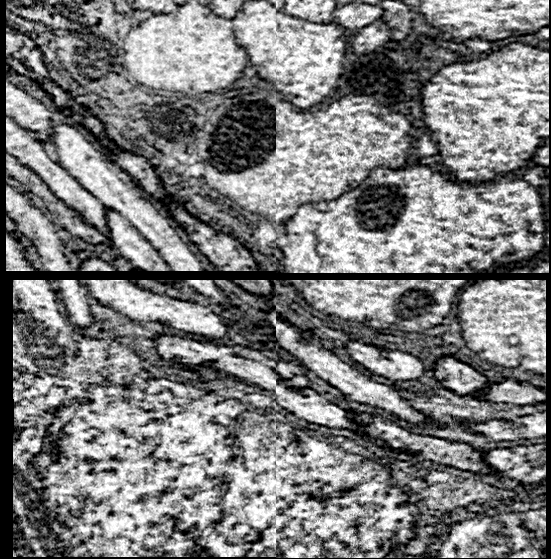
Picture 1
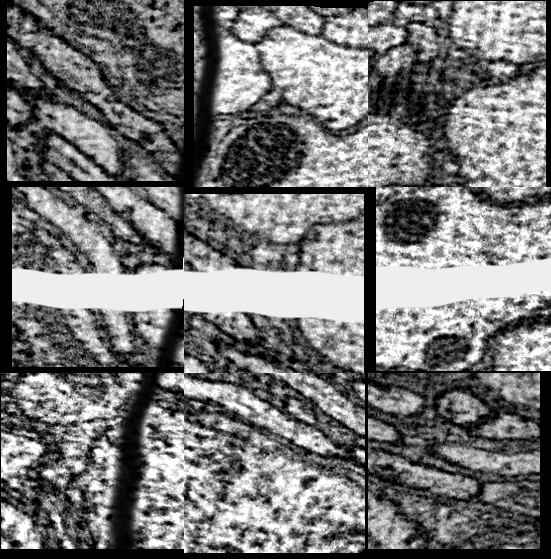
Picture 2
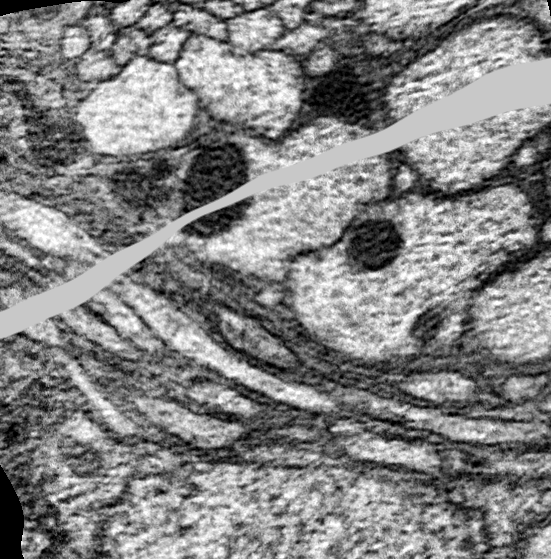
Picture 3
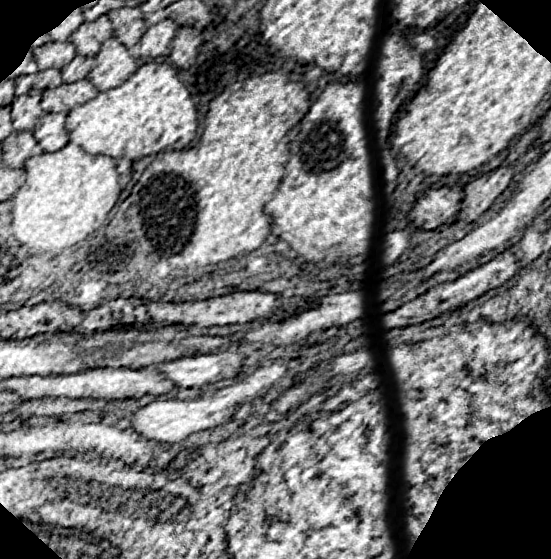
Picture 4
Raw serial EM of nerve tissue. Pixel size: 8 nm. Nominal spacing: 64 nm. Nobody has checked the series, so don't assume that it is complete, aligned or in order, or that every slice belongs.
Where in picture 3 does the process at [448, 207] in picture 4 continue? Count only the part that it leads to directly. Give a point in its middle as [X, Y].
[520, 389]

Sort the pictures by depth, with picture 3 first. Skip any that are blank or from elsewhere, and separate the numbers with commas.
3, 1, 2, 4

